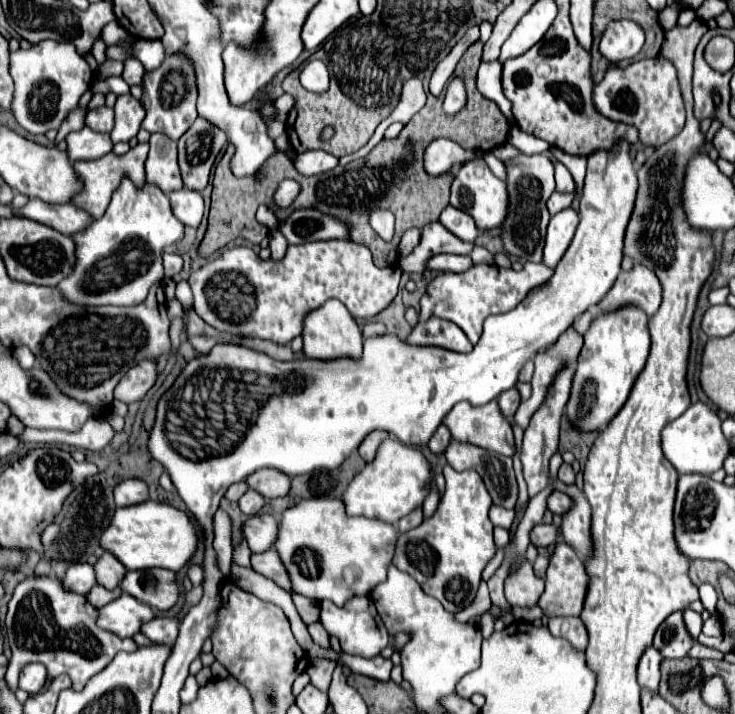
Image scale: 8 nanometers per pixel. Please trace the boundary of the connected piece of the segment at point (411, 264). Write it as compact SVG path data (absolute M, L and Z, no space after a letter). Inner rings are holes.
M430 222L422 228L420 244L414 248L414 252L400 260L400 266L404 272L424 272L424 262L436 254L448 252L448 254L470 254L474 244L462 242L452 232L448 232L440 222Z

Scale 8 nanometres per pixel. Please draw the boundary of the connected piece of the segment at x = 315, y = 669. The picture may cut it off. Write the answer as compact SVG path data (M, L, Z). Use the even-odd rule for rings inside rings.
M310 658L310 660L308 660L306 674L310 676L310 682L312 682L316 688L320 688L322 692L328 692L328 686L330 686L334 668L336 668L336 662L334 662L334 660Z

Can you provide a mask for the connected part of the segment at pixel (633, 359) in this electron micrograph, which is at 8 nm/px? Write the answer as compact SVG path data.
M620 306L618 310L598 312L584 334L584 346L578 356L578 368L572 382L572 394L566 414L580 430L598 430L608 424L628 400L634 380L642 372L650 350L648 316L638 306Z

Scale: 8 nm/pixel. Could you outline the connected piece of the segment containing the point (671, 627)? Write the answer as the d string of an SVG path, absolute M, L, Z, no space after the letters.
M682 612L670 614L660 624L660 628L656 630L656 636L654 636L654 648L664 658L684 658L692 644L694 644L692 638L688 638L688 632L684 630Z

